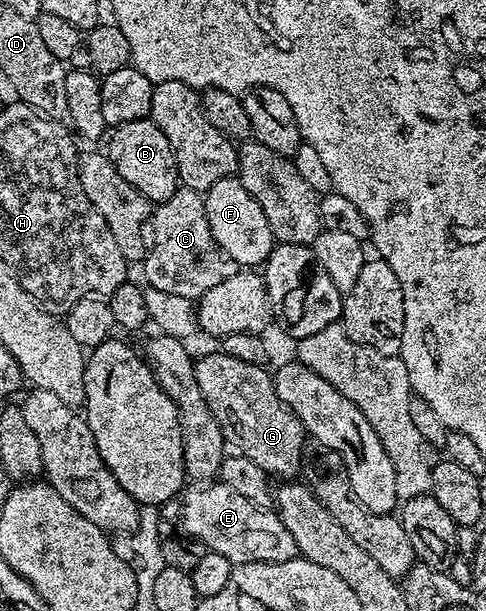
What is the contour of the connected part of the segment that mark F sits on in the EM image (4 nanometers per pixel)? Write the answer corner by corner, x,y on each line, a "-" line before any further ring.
237,175
220,178
216,186
206,191
204,214
208,214
208,227
212,230
212,238
220,242
220,250
224,250
224,254
228,254
240,266
265,265
276,243
272,226
268,226
268,218
264,218
260,202
256,202
256,198
252,198
252,194
244,190

